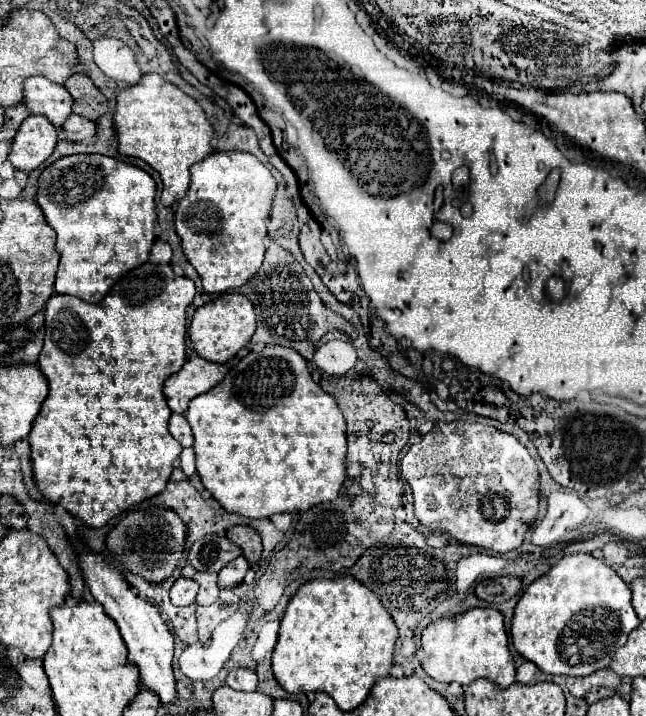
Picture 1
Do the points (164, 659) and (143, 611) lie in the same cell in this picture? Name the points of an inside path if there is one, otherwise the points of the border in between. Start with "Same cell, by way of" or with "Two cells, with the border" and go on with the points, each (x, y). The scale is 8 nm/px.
Same cell, by way of (148, 635)

